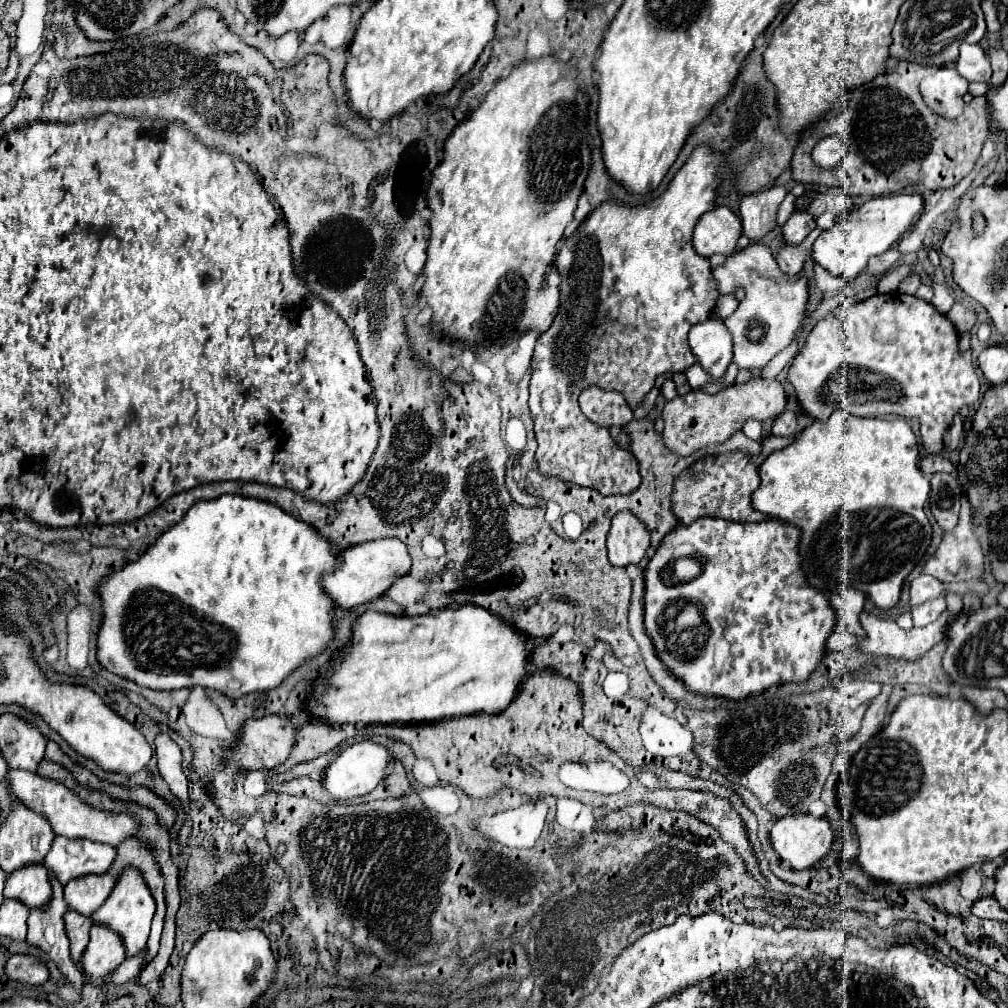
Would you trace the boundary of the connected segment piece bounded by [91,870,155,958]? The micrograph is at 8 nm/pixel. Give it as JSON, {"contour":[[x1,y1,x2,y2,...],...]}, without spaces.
{"contour":[[125,870,121,874,121,880,117,882,117,888,113,888,109,900,105,900,105,904,93,912,93,922,111,928,113,932,117,932,123,940,125,946,125,956,137,956,145,944,147,944,147,936,149,936,149,928,151,928,151,920,155,914,155,900,145,884,145,880,141,880,141,876,137,876,137,870]]}

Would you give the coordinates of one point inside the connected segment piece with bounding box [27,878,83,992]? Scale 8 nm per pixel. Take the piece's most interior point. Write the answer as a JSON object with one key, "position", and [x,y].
{"position":[46,930]}

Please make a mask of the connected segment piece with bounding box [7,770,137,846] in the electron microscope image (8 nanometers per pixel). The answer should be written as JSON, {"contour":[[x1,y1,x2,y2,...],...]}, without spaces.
{"contour":[[9,770,7,788,25,808,45,816,55,834,69,836,69,838,87,838,109,846,117,846,121,840,133,838,137,832,137,818,129,814,97,812,97,808,89,808,89,804,81,804,79,796,69,792,69,788,65,788,63,784,57,784,55,780,45,780,39,774,25,772,25,770]]}

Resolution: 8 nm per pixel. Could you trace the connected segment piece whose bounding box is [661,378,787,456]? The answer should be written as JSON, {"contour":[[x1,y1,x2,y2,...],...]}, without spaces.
{"contour":[[751,378,747,384,743,386,731,386,725,390,719,390,715,394,705,394,703,390,691,390,685,396,677,396,673,400,669,400,663,408,663,420,665,420,665,430,663,430,663,442,667,444,667,448,679,456,691,456,697,450,703,450,707,446,715,446,715,444,723,444,727,442,735,432,739,432,743,428,743,424,753,418,753,420,769,420,769,418,777,418,787,404,787,396,783,386,777,380,765,380,765,378]]}

